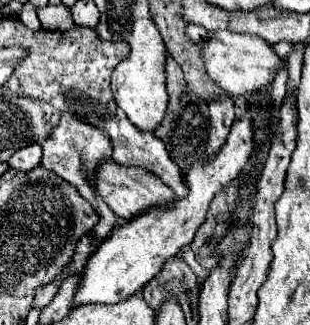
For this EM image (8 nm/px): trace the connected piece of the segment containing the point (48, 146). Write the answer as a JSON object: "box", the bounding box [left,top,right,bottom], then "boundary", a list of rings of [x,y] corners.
{"box":[41,111,117,243],"boundary":[[[65,111],[61,115],[59,125],[53,129],[51,137],[43,143],[43,161],[41,161],[41,165],[47,167],[49,171],[55,171],[59,177],[63,177],[67,183],[71,183],[99,213],[99,223],[93,227],[93,231],[97,235],[95,243],[101,243],[101,239],[105,239],[113,231],[113,227],[117,225],[115,213],[107,207],[107,203],[95,191],[95,173],[105,161],[111,159],[111,153],[113,153],[111,149],[113,149],[111,139],[107,137],[107,133],[103,129],[81,121],[79,117],[75,117],[69,111]]]}

